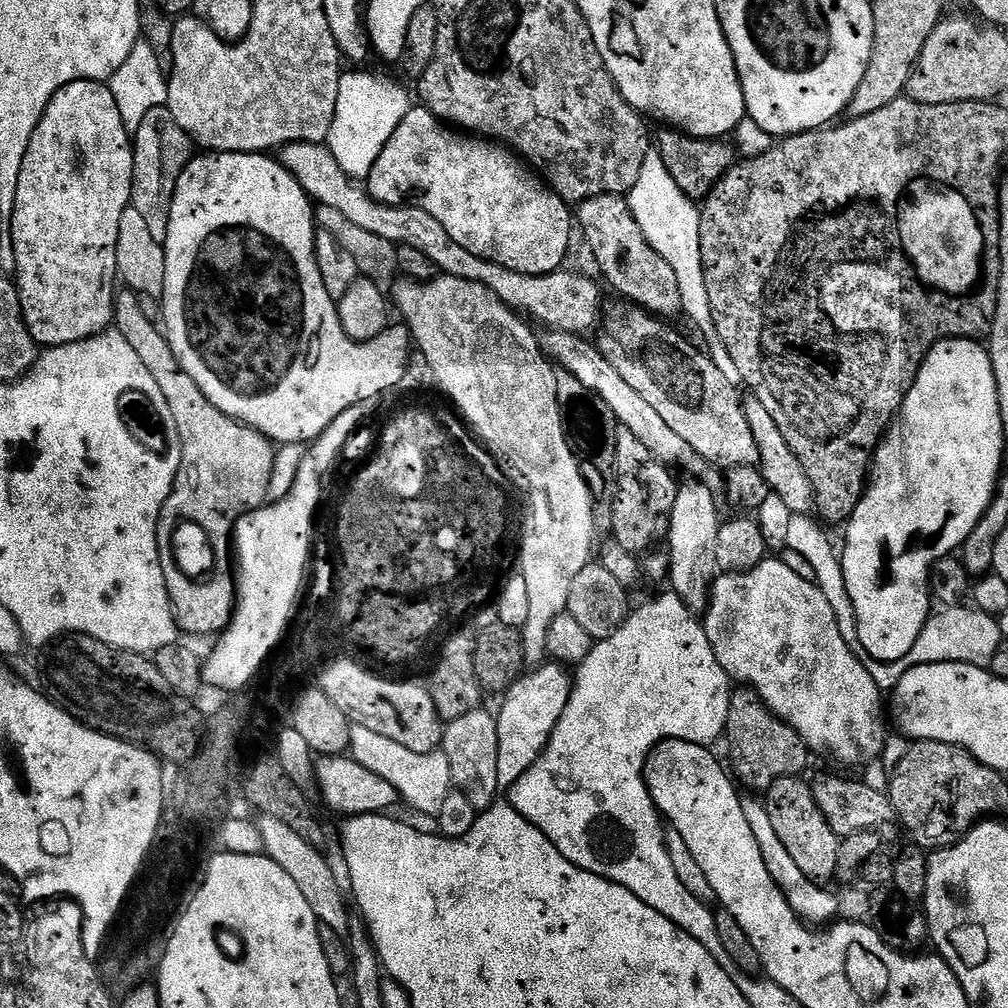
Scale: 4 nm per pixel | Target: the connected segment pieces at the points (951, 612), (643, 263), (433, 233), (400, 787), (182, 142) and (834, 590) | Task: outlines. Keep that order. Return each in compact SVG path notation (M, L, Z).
M975 606L944 608L929 616L928 625L924 627L922 634L918 634L918 642L914 642L914 650L910 650L906 658L889 664L869 659L867 665L877 686L881 690L891 690L898 686L898 682L902 682L902 674L906 674L906 670L914 666L938 662L962 662L979 668L988 668L1001 643L1000 622L997 617L981 612Z
M599 196L584 200L574 212L574 220L584 231L584 240L596 259L602 275L608 284L620 296L633 300L633 305L643 311L651 312L661 318L680 316L682 312L682 294L678 290L678 277L670 267L670 262L646 242L646 234L642 234L642 226L632 213L624 196Z
M285 144L279 149L278 159L317 205L325 204L346 214L349 222L362 226L362 230L370 230L370 234L378 234L378 238L386 238L386 242L422 250L422 254L426 254L426 258L430 258L430 262L434 262L441 273L486 286L491 292L498 294L500 301L513 312L525 317L533 316L538 323L545 324L545 329L588 334L596 323L601 323L600 303L604 296L590 277L579 276L578 273L567 270L551 272L545 276L518 274L514 270L506 270L506 266L478 258L470 254L470 250L462 250L462 246L458 246L458 242L454 242L454 238L450 238L450 234L442 230L442 222L438 222L438 218L430 218L426 210L407 206L389 208L387 204L373 200L367 187L361 181L347 176L342 166L338 166L332 151L324 144Z
M356 726L352 729L350 756L367 770L372 770L374 774L390 782L390 786L394 786L397 797L403 803L405 800L421 817L429 817L428 804L432 804L432 808L440 804L440 764L436 764L436 760L428 764L428 752L414 754L414 750L406 750L406 746L398 746L398 742L393 742L383 734L374 734L374 730Z
M167 106L150 110L146 118L142 118L142 126L134 134L132 146L134 154L134 178L132 179L131 207L142 214L147 223L154 242L163 244L170 226L170 206L178 186L178 178L182 178L182 170L192 161L194 145L192 139L174 122L174 114L170 114Z
M779 503L775 505L774 510L785 519L783 547L798 550L798 554L802 554L802 558L806 558L806 562L810 562L810 566L814 569L814 581L822 590L822 594L826 594L826 602L830 602L830 610L834 610L834 618L838 618L838 630L842 630L842 638L846 638L846 642L852 649L859 649L860 639L856 629L856 615L854 606L850 602L850 594L846 590L846 578L840 565L841 553L838 551L837 545L835 548L831 538L824 533L825 525L811 515L789 514L786 506Z

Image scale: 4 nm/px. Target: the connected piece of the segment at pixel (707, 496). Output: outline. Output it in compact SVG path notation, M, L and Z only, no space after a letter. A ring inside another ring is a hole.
M688 484L679 489L672 507L672 521L668 523L666 551L670 561L671 591L679 594L692 612L700 614L708 607L708 597L718 576L714 546L722 516L716 513L716 500L704 484Z

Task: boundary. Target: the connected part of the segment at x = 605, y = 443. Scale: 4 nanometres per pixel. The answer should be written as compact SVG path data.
M560 370L556 373L558 382L558 406L567 428L568 445L580 461L580 472L584 476L589 488L599 490L615 481L616 470L616 433L618 425L614 410L602 402L598 393L586 390L574 374Z

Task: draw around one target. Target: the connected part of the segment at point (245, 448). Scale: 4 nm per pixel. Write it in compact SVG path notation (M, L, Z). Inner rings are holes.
M131 290L115 293L114 328L122 334L122 338L126 338L126 342L130 342L138 358L142 358L146 370L150 370L154 382L158 382L170 406L170 416L174 418L182 446L180 469L172 492L162 506L156 527L162 574L166 578L166 590L177 629L192 636L215 637L231 624L232 613L236 611L236 581L234 564L230 559L230 541L237 522L247 512L264 507L277 449L273 441L258 430L222 414L222 410L218 410L218 406L214 406L214 402L198 390L194 378L190 378L190 374L182 370L178 358L174 358L167 335L156 322L142 314L136 295ZM181 522L202 526L214 546L216 565L212 567L206 582L203 579L191 580L182 574L172 557L172 533Z

